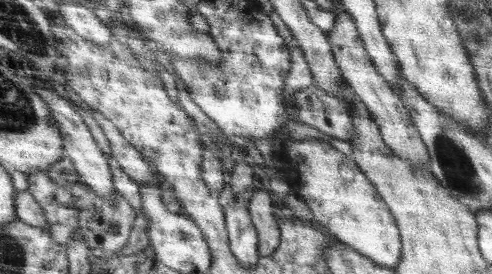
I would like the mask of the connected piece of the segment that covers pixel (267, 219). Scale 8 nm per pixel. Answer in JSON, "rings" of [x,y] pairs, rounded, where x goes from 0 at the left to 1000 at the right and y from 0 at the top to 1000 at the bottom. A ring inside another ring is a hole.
{"rings":[[[522,690],[508,715],[502,748],[510,788],[512,821],[526,836],[526,920],[528,938],[551,934],[571,883],[571,839],[565,825],[559,763],[553,752],[551,704]]]}

